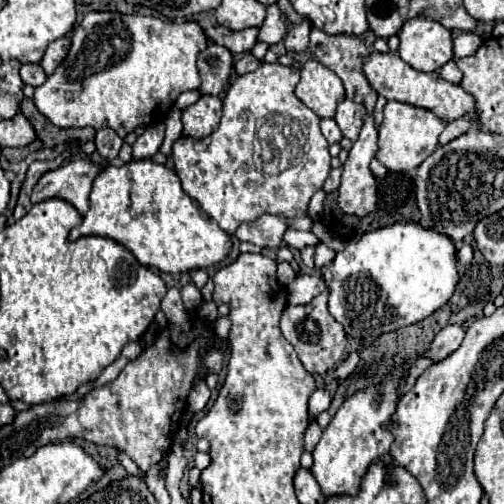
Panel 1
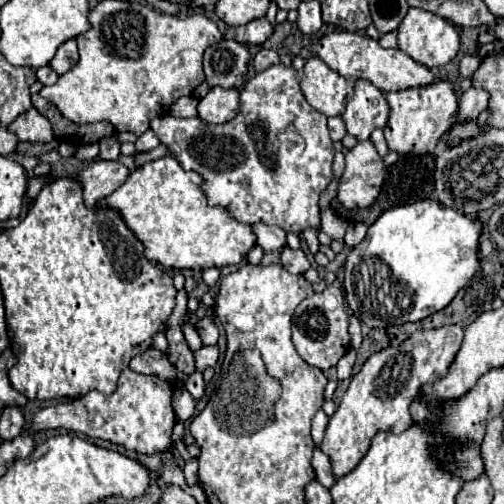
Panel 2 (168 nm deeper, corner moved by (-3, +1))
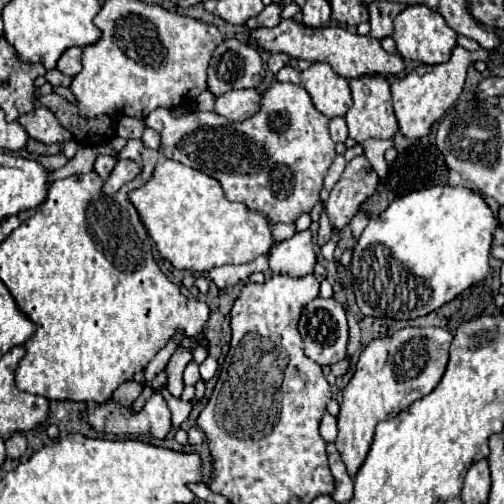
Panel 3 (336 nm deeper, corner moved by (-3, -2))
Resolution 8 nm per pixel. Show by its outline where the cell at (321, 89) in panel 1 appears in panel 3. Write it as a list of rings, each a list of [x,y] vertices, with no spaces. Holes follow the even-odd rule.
[[[313,63],[309,69],[301,71],[301,85],[311,95],[317,111],[325,117],[345,117],[351,107],[349,81],[337,75],[327,63]]]

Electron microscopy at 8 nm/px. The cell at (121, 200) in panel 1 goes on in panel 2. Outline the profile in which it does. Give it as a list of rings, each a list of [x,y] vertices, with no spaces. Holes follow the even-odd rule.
[[[163,156],[159,160],[147,162],[145,166],[133,170],[123,186],[119,186],[113,194],[105,200],[99,200],[99,206],[111,206],[119,210],[133,230],[133,234],[145,244],[145,256],[165,268],[189,268],[189,270],[207,270],[207,268],[221,268],[229,264],[239,264],[243,256],[255,246],[257,236],[249,224],[237,222],[227,208],[209,206],[207,196],[201,190],[203,178],[193,170],[183,170],[181,164],[173,156]]]

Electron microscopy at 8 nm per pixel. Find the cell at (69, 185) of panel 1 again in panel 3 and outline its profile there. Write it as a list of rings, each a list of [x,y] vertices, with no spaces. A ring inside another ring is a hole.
[[[119,159],[115,169],[109,173],[109,177],[103,181],[103,193],[105,195],[113,195],[115,191],[119,191],[125,183],[129,183],[135,175],[139,175],[141,169],[135,161],[127,161],[127,159]]]

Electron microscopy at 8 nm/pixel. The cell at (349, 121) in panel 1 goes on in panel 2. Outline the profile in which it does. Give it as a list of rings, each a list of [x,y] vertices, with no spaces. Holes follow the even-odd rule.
[[[365,80],[355,82],[353,98],[347,102],[347,110],[341,116],[347,124],[347,132],[357,140],[367,140],[377,128],[383,128],[389,118],[389,104],[385,92]]]

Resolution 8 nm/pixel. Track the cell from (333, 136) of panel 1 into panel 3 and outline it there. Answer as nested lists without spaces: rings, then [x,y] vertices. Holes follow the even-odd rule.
[[[343,117],[331,119],[329,131],[331,131],[331,139],[333,139],[335,143],[339,143],[339,141],[345,143],[345,139],[347,139],[347,125],[345,125],[345,119],[343,119]]]

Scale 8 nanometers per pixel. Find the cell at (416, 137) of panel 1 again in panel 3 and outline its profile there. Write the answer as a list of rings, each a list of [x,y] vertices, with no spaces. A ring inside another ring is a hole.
[[[455,47],[451,59],[447,63],[421,65],[417,69],[409,71],[405,77],[395,79],[391,83],[391,95],[393,95],[395,117],[399,123],[399,133],[407,139],[421,139],[421,137],[429,135],[433,123],[437,123],[461,95],[467,67],[475,61],[489,61],[489,59],[491,59],[491,51],[487,51],[487,49],[469,53],[463,47]]]

